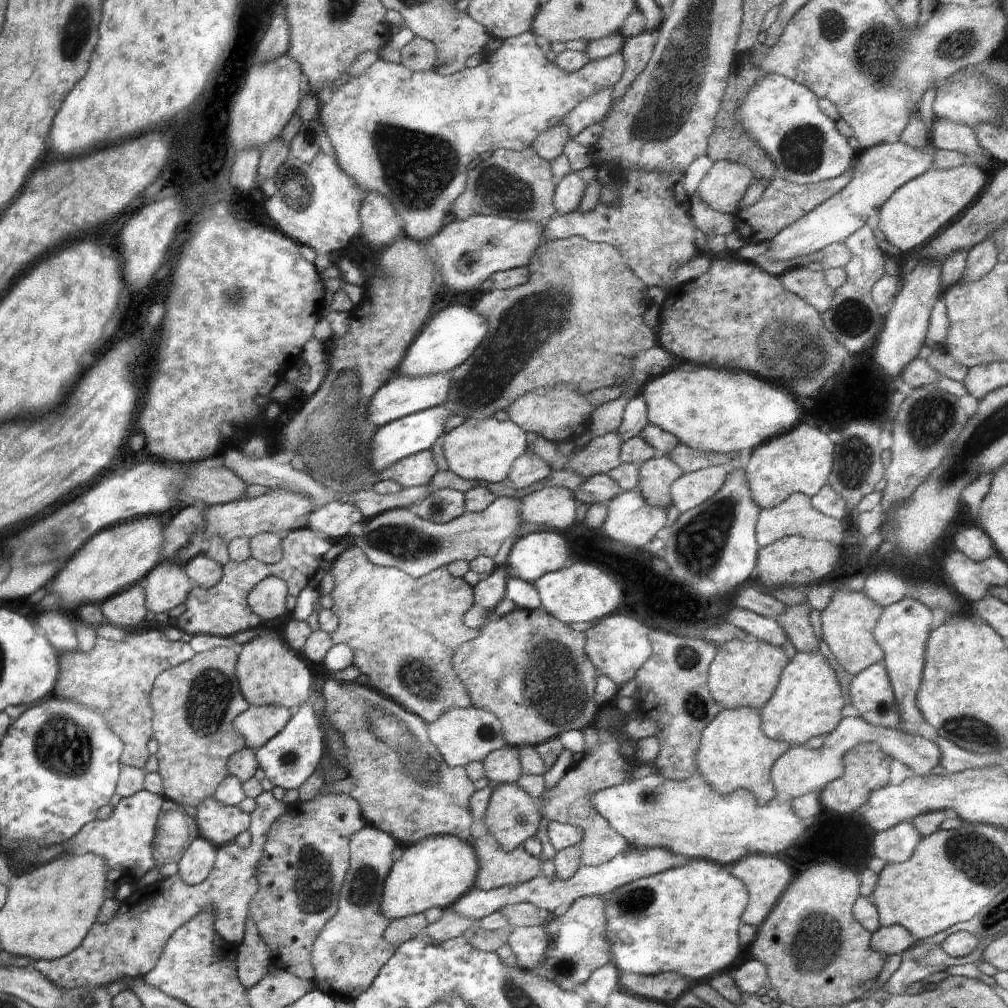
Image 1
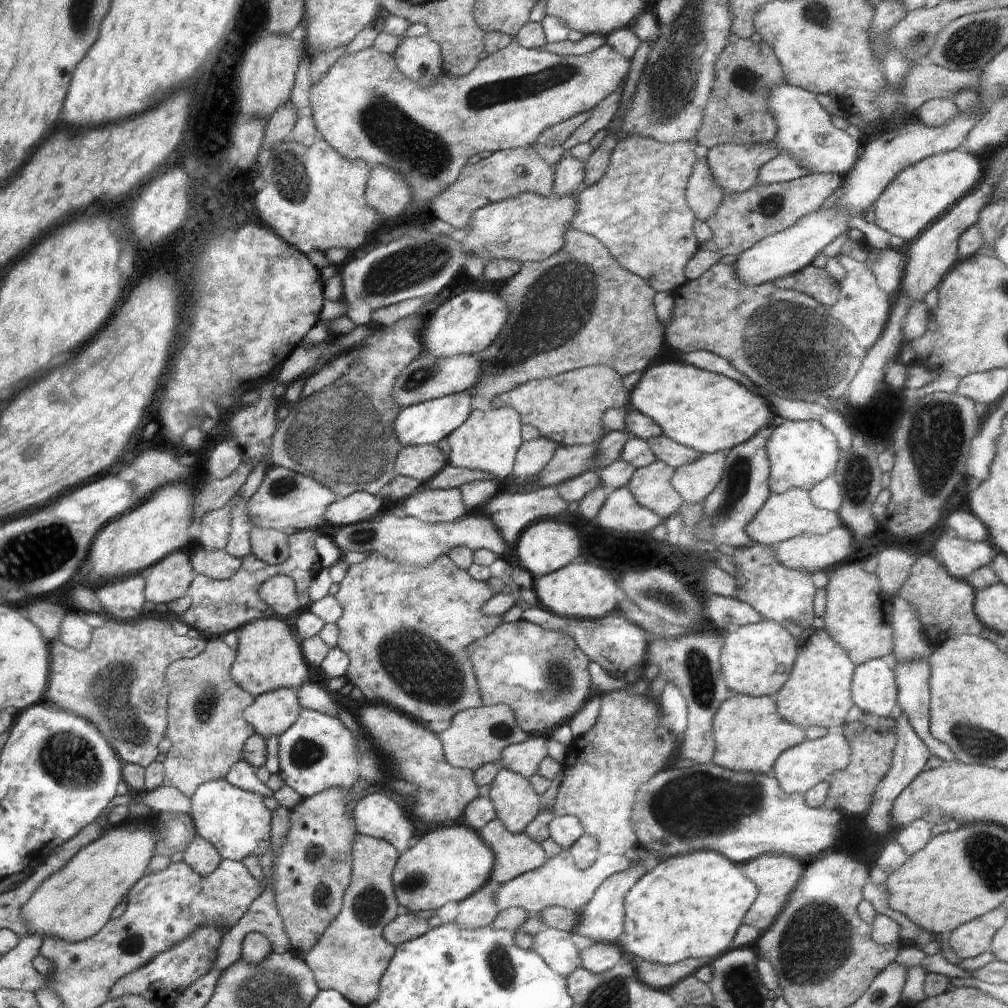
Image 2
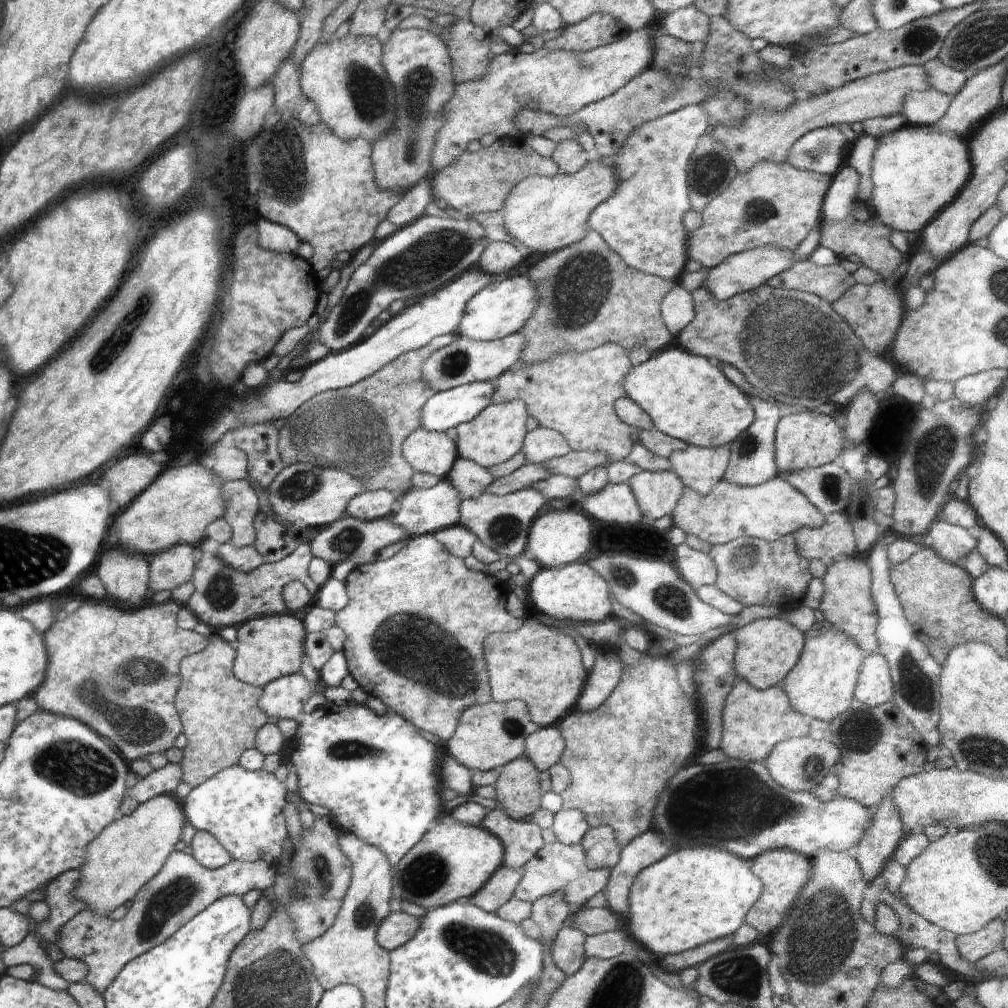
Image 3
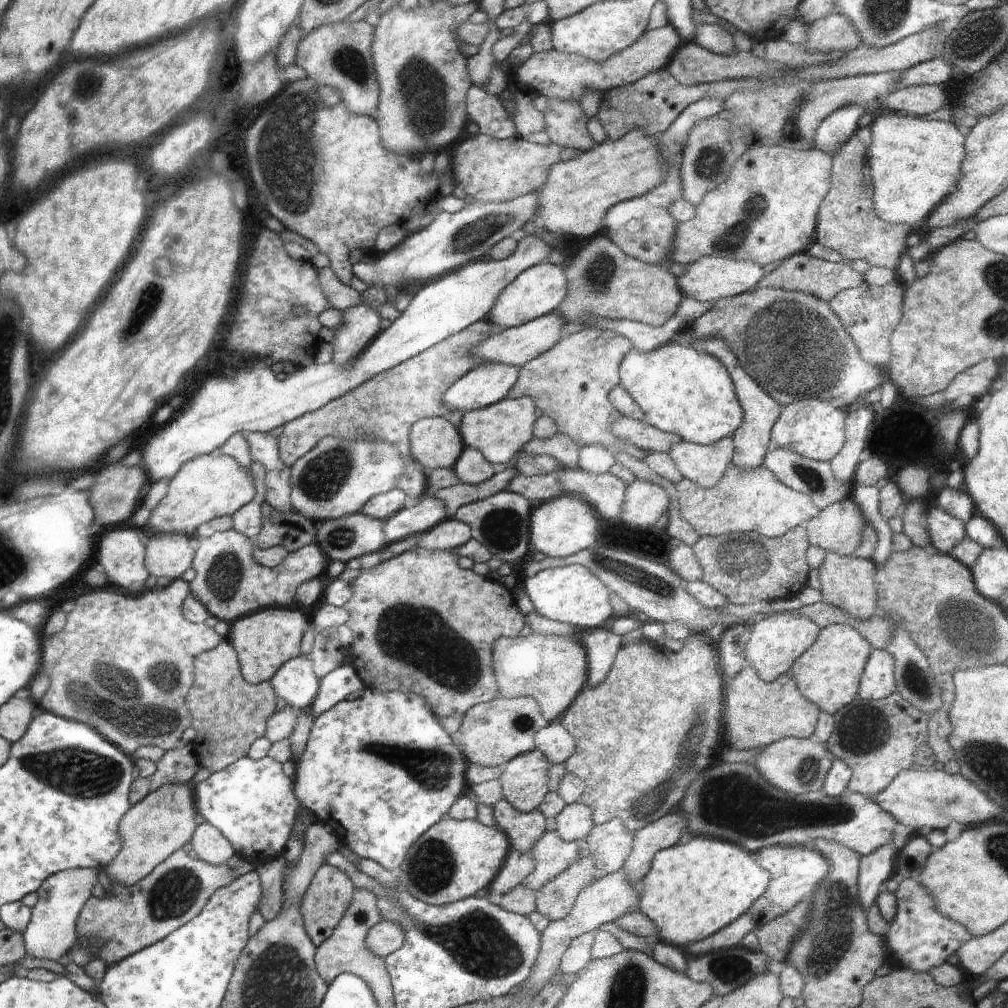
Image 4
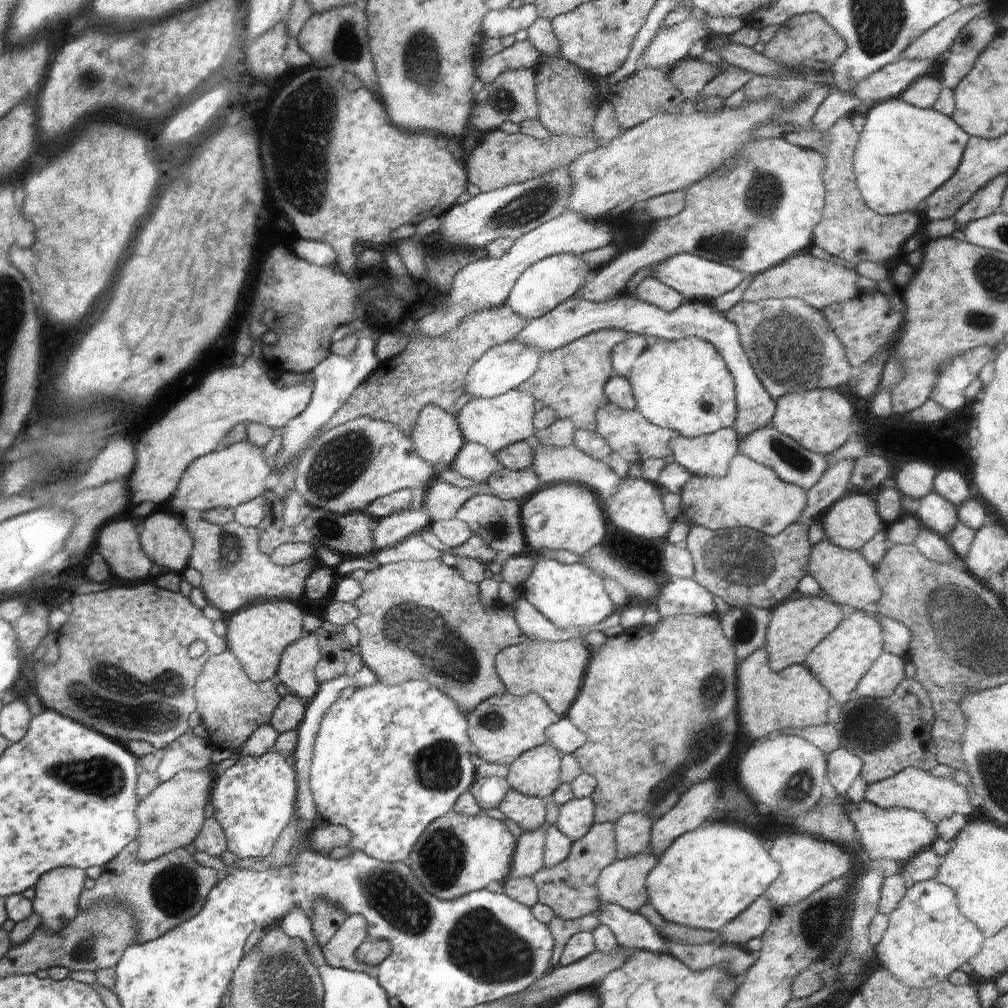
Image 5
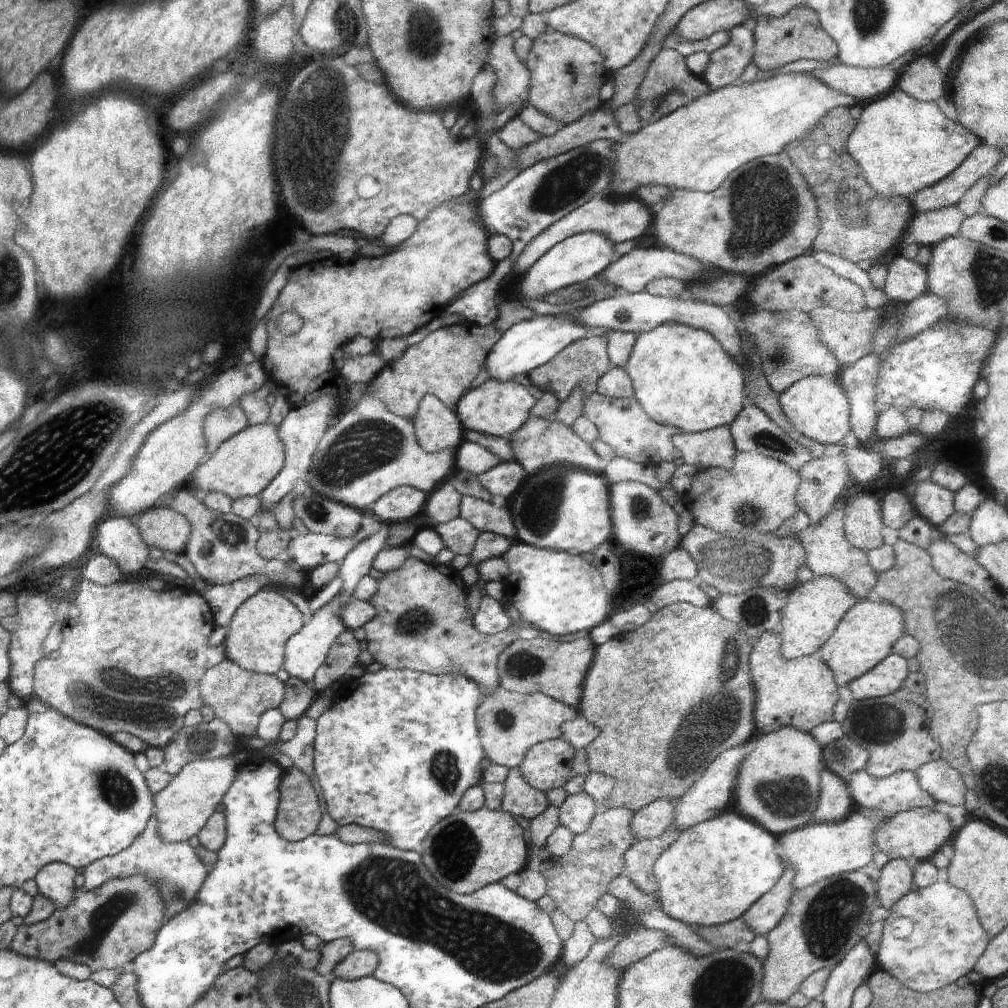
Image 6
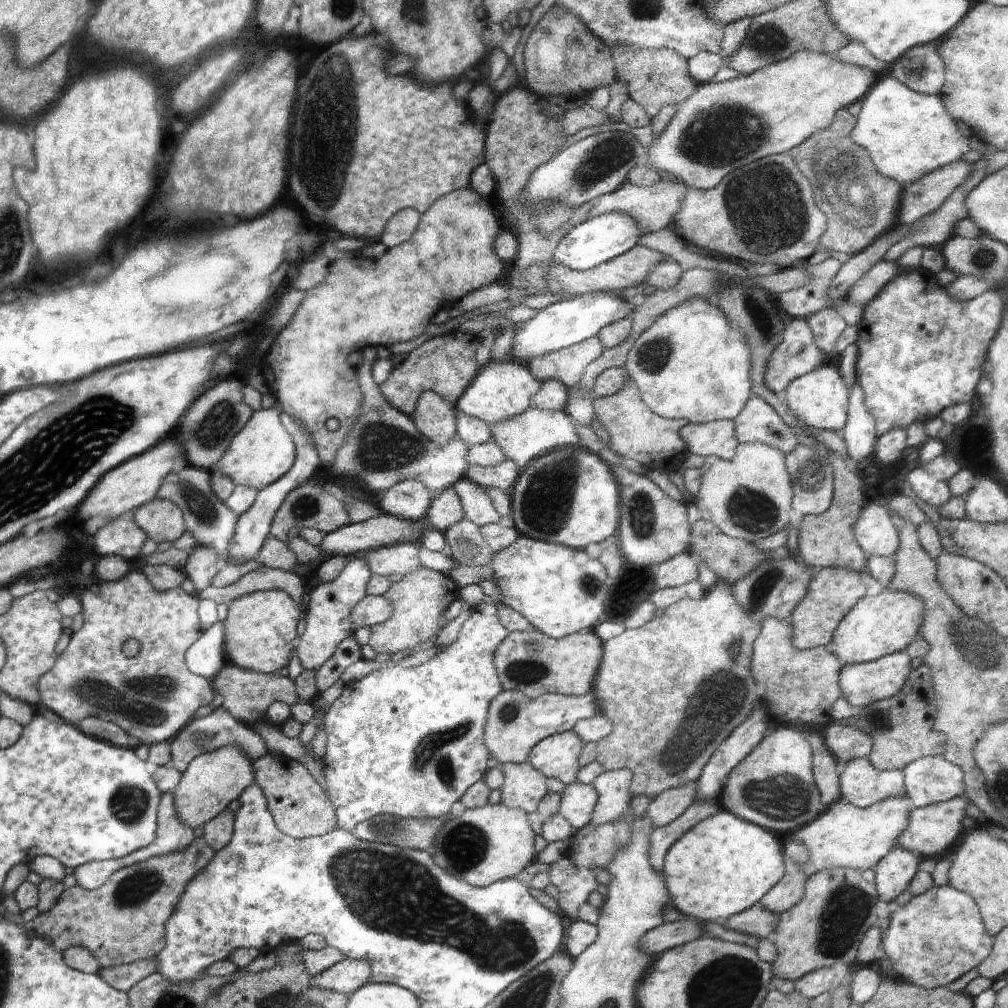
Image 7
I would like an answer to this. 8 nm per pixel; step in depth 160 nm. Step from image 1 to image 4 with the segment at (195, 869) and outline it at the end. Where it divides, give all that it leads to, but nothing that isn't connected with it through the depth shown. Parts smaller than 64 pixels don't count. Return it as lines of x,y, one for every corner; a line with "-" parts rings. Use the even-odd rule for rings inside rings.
206,820
194,832
192,846
203,861
213,865
226,863
235,854
231,842

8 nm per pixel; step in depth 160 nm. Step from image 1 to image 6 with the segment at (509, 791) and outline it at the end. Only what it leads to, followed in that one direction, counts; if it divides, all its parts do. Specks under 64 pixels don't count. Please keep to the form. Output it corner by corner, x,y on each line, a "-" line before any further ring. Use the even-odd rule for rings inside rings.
564,737
535,744
520,763
520,770
530,784
546,792
564,786
574,775
576,750

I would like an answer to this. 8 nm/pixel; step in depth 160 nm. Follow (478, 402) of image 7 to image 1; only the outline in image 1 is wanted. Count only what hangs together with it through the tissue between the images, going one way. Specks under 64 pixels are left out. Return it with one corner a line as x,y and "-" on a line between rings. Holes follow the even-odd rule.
466,419
444,436
442,445
448,471
465,479
500,482
508,478
514,460
526,452
526,432
510,419

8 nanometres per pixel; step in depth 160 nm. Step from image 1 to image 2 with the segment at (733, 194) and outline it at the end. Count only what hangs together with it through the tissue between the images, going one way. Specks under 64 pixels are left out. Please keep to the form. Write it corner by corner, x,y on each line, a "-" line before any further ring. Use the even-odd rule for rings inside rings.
719,144
709,148
705,159
725,194
741,193
751,189
764,164
779,155
781,150
774,144

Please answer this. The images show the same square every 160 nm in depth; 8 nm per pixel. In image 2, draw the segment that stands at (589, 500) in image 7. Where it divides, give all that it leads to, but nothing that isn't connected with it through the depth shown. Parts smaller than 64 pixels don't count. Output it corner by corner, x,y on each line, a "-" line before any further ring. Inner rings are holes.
544,519
532,524
523,532
518,544
516,544
516,556
533,578
538,578
548,573
558,571
559,568
566,567
574,558
580,554
580,544
578,544
578,534
572,526
560,522
560,520

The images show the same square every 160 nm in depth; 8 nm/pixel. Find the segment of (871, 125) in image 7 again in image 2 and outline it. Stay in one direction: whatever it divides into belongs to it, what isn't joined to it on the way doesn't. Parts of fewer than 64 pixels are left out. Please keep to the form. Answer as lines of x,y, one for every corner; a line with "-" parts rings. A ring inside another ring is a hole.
962,148
942,151
910,166
903,168
885,188
884,192
877,198
874,205
875,224
886,229
892,235
898,235
904,242
916,240
917,234
922,234
933,222
936,222
948,209
951,209
964,195
974,190
981,182
983,176
982,159
971,155

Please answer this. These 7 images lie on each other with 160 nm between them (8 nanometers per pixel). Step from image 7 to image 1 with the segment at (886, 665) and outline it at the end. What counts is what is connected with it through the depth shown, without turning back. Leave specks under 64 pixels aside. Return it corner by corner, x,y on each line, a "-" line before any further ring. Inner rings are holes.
883,662
874,663
859,672
848,685
850,702
858,709
860,717
882,728
901,728
895,696

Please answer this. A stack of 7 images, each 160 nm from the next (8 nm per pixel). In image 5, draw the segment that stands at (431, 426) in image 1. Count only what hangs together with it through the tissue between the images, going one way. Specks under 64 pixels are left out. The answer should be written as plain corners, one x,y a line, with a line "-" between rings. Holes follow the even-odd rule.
512,339
501,345
492,347
482,358
472,366
467,380
465,393
474,397
492,398
503,395
511,389
518,388
525,380
531,378
539,370
543,352
534,345
527,345
522,341

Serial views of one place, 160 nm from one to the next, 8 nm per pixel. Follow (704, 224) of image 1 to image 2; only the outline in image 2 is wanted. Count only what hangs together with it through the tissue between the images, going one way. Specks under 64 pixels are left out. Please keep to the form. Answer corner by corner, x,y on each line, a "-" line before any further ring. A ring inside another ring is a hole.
706,159
696,160
686,192
688,204
695,215
703,221
709,219
724,194
725,190
715,179
709,162

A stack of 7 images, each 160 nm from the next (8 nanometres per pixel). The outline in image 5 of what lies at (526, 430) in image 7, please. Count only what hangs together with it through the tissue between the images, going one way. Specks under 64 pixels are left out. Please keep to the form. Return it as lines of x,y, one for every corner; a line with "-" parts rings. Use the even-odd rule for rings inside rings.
535,439
532,442
532,448
534,456
531,467
535,470
542,486
559,482
580,483
595,490
601,499
607,502
618,491
619,484
622,482
622,478
606,464
605,460
595,459
592,455
581,451
581,448
573,442
565,447
557,447
556,445
538,443
538,440

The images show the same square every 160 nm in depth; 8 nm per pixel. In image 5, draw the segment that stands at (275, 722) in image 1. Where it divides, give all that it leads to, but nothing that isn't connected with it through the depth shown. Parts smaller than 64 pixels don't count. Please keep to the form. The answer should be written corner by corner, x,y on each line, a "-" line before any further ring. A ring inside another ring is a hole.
318,630
305,633
283,652
277,674
276,685
283,684
288,692
310,701
318,694
319,683
315,668
322,658

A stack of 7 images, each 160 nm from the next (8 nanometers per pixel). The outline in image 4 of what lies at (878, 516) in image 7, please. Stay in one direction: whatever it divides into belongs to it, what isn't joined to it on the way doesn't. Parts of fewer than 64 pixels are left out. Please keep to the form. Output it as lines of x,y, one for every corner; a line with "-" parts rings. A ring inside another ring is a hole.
851,496
829,504
820,510
816,518
811,518
805,523
809,543
823,548
826,552
836,552
842,556
852,554
860,546
864,527
868,524
866,517
862,514
860,507
852,500

